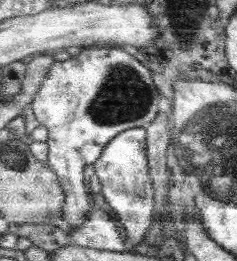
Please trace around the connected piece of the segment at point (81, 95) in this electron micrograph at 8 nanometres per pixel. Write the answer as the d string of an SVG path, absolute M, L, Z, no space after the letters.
M92 46L84 48L77 57L65 62L57 62L48 75L47 82L42 84L38 98L33 102L33 110L39 122L47 126L50 131L49 145L50 157L48 165L54 169L61 178L63 187L67 190L67 205L62 218L62 227L69 235L72 244L73 228L79 228L89 219L93 211L92 190L87 180L87 168L100 161L107 146L112 140L127 130L148 126L156 121L160 112L160 88L154 84L152 78L154 70L146 68L140 60L136 60L130 52L110 46Z

